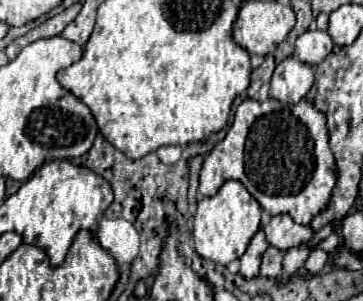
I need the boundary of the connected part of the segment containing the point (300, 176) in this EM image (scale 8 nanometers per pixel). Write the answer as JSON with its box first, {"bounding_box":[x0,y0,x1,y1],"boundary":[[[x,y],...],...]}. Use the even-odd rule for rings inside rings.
{"bounding_box":[200,99,336,225],"boundary":[[[244,99],[236,109],[234,123],[226,137],[216,143],[204,159],[200,171],[200,193],[210,197],[228,179],[242,181],[270,215],[286,211],[294,215],[296,223],[308,225],[312,217],[326,207],[326,199],[330,199],[330,191],[336,183],[326,115],[314,109],[306,99],[296,105],[282,105],[276,99],[266,99],[264,103]],[[316,125],[320,131],[316,131]]]}

